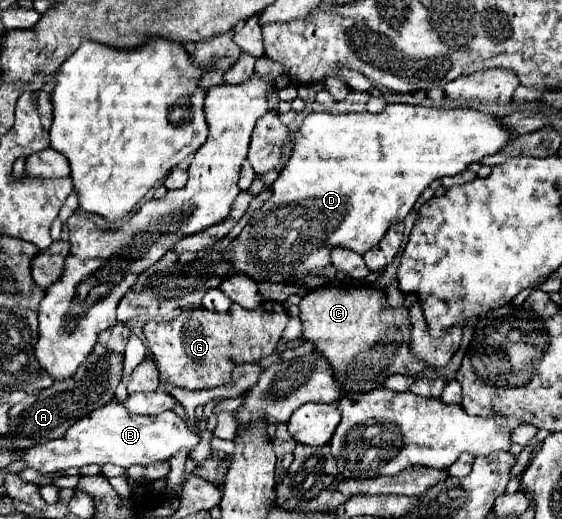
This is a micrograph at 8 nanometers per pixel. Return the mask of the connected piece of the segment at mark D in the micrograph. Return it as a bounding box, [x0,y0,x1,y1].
[226,103,514,281]

